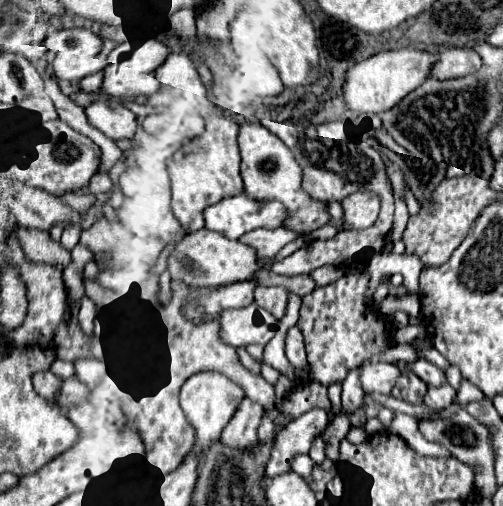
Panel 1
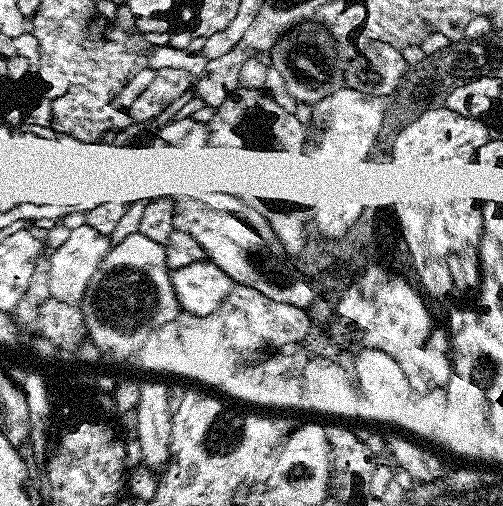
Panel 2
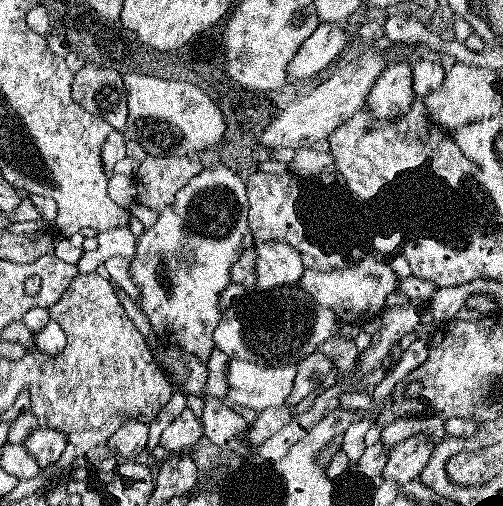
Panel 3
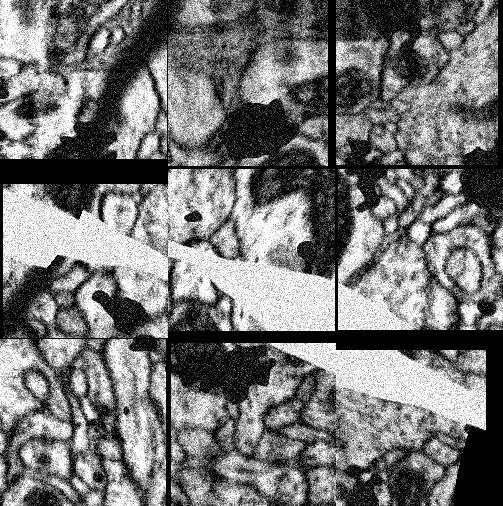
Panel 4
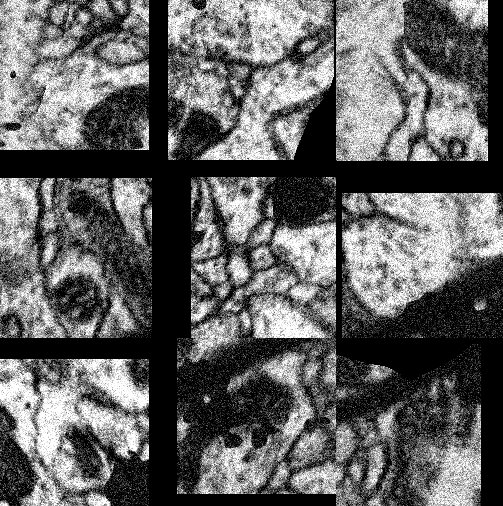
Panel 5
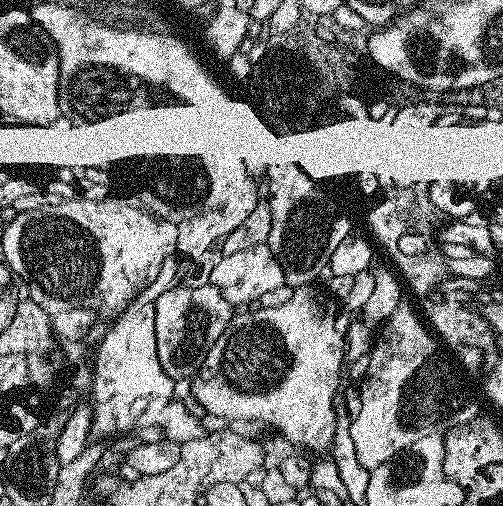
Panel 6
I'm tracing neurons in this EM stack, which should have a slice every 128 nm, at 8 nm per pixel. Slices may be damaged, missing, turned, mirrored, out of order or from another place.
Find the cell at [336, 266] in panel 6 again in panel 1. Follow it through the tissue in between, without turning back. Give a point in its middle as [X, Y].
[112, 119]

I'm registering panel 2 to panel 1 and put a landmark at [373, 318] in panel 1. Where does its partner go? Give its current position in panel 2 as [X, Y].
[91, 53]

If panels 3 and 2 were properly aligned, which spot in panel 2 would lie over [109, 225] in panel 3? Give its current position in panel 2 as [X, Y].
[222, 67]

